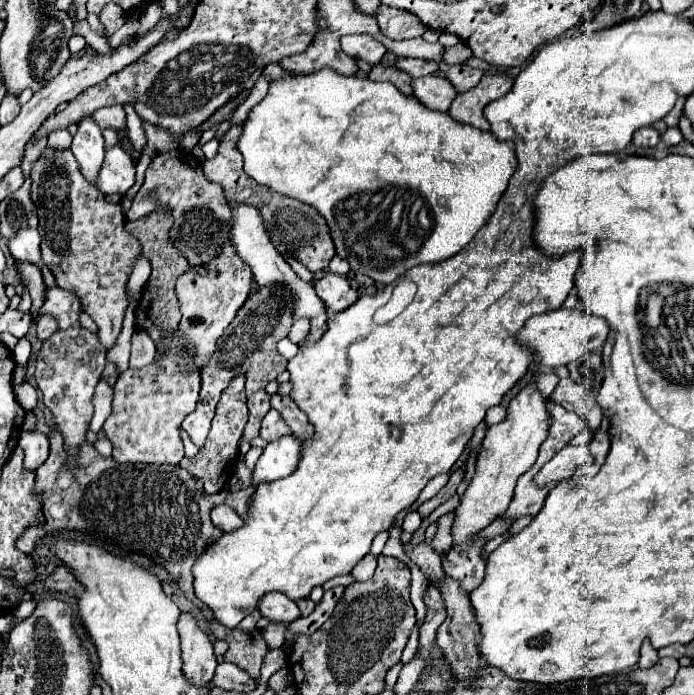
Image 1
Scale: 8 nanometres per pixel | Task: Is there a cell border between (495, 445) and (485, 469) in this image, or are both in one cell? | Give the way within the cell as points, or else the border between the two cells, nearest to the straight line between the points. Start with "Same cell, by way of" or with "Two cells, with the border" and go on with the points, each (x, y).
Same cell, by way of (494, 458)

